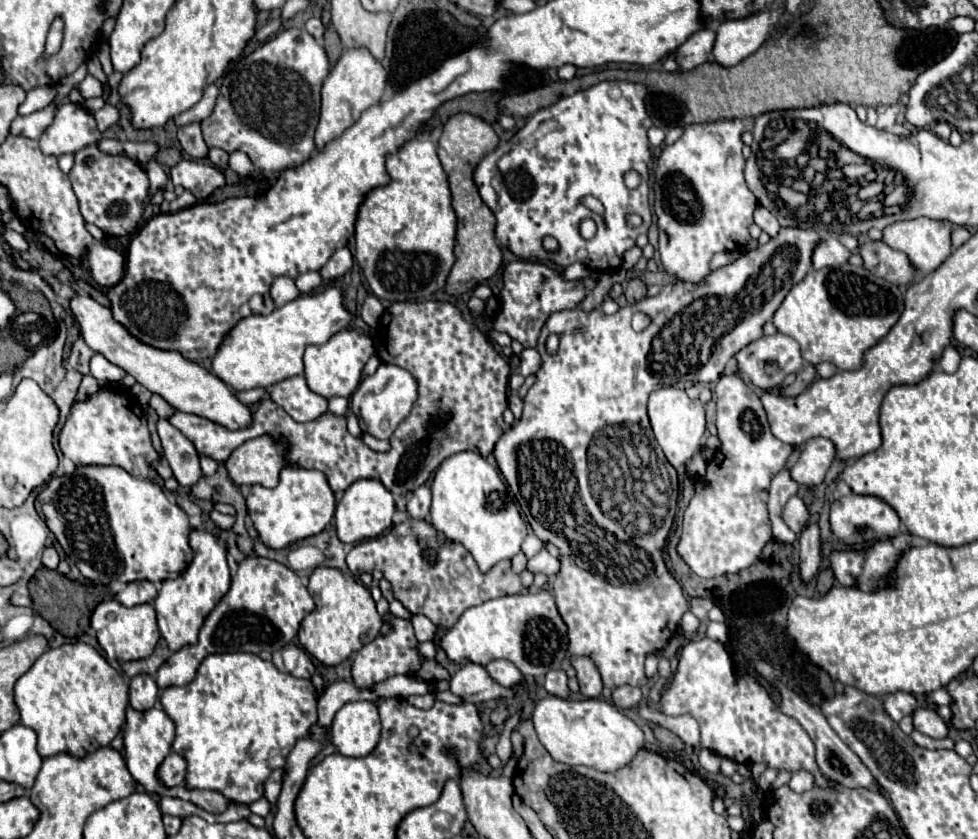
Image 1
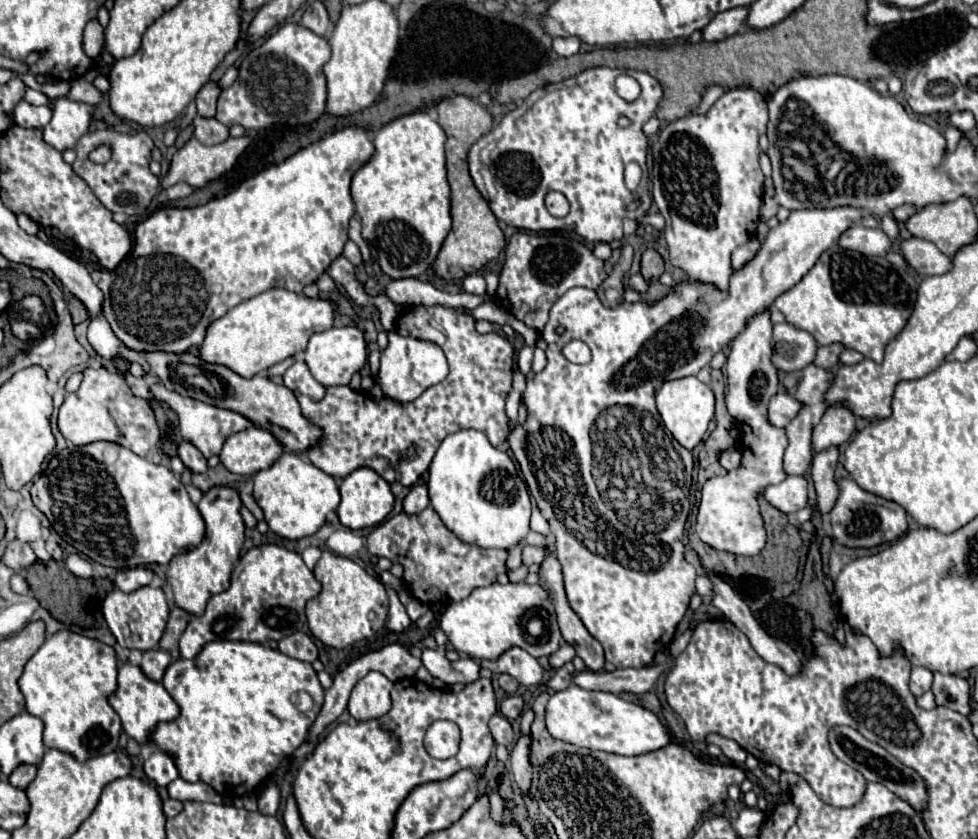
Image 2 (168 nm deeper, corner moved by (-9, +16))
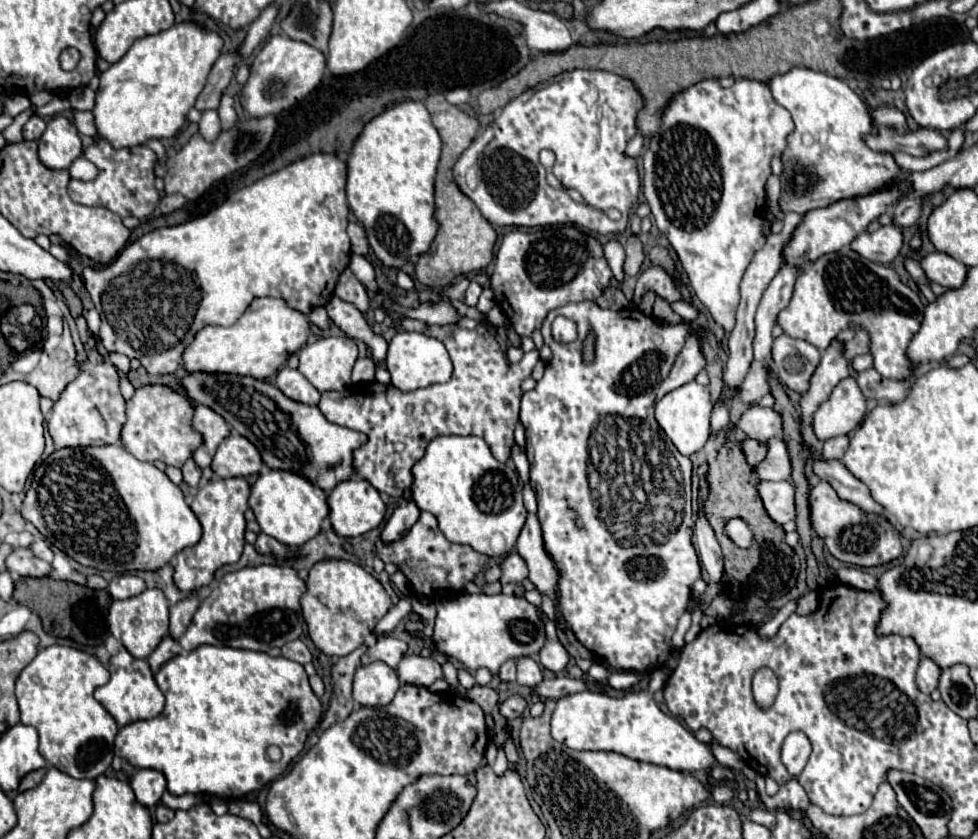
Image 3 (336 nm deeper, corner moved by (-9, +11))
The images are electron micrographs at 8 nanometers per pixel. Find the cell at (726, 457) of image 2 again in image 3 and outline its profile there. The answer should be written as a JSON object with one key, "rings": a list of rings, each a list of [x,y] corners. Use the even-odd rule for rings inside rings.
{"rings":[[[760,481],[758,493],[762,497],[764,509],[770,515],[772,521],[778,525],[784,525],[788,521],[794,521],[794,485],[790,481]]]}

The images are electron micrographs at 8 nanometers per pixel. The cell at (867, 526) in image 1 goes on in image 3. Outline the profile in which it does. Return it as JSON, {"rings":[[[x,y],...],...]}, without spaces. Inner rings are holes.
{"rings":[[[824,481],[810,487],[808,503],[810,503],[812,529],[818,533],[818,537],[824,539],[826,549],[838,561],[844,561],[844,563],[856,565],[856,567],[878,567],[878,565],[886,565],[902,555],[900,535],[896,535],[892,531],[890,523],[884,517],[874,517],[870,513],[862,513],[862,509],[858,509],[856,505],[842,501],[834,493],[834,489],[830,489],[830,485],[826,485]]]}

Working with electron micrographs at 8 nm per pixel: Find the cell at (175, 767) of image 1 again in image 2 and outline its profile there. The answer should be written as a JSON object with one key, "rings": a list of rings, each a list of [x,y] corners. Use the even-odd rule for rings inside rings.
{"rings":[[[154,750],[148,754],[144,762],[144,772],[156,786],[168,786],[172,780],[178,778],[176,762],[164,750]]]}

